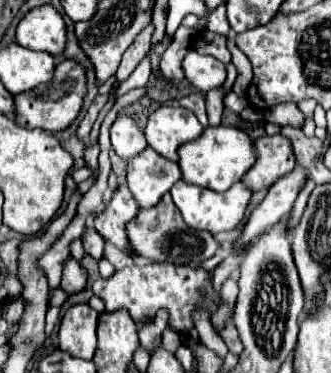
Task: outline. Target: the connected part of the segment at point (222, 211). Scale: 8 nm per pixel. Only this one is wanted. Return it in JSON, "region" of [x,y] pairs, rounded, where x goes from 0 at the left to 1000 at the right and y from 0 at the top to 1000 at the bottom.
{"region":[[[535,485],[535,496],[523,496],[523,507],[517,507],[517,523],[523,523],[523,539],[571,609],[619,614],[619,619],[656,630],[668,619],[704,619],[728,603],[740,566],[746,566],[746,550],[752,550],[752,534],[758,534],[758,507],[722,485],[692,512],[656,517],[637,507],[571,496],[559,485]]]}

